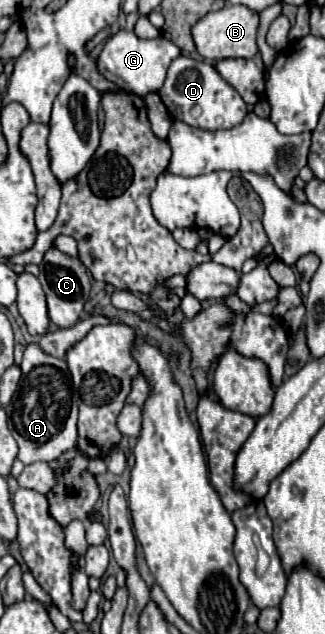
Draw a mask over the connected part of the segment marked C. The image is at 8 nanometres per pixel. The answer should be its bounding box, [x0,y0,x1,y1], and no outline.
[38,248,90,328]

